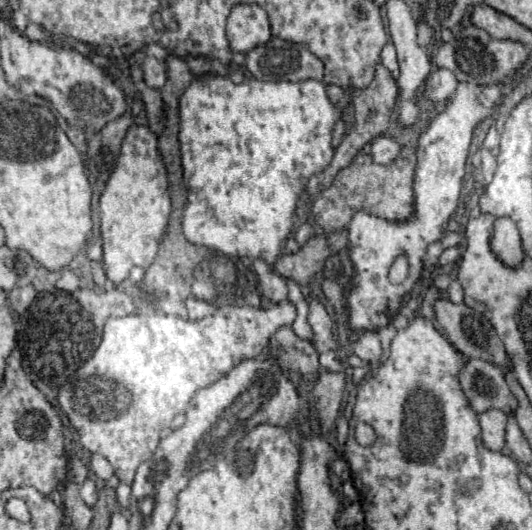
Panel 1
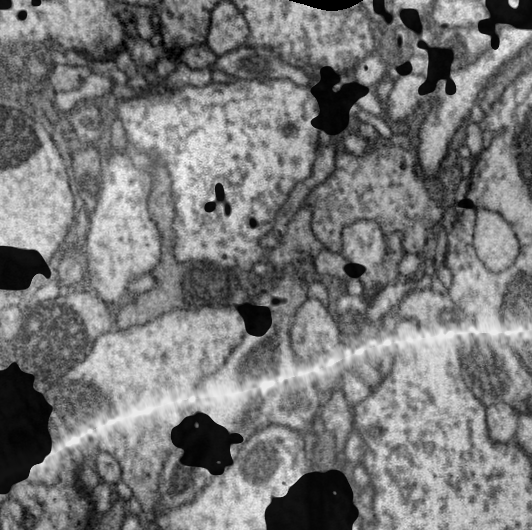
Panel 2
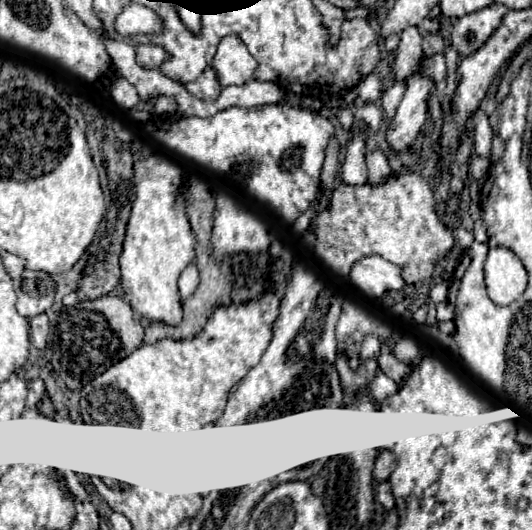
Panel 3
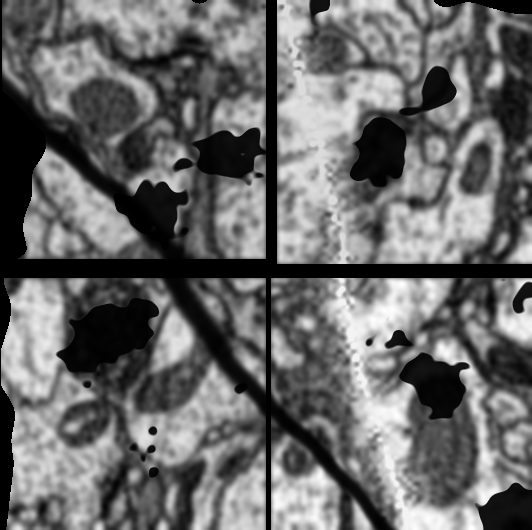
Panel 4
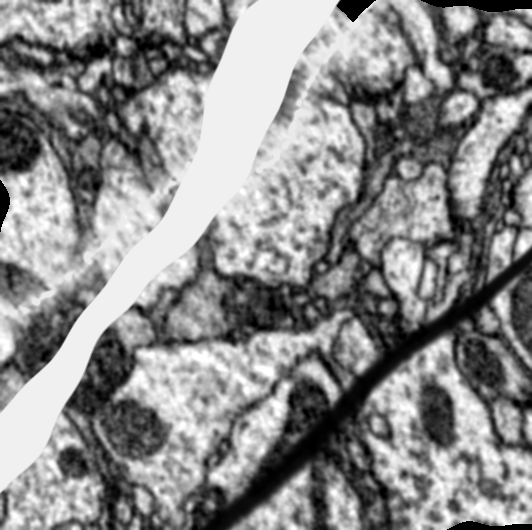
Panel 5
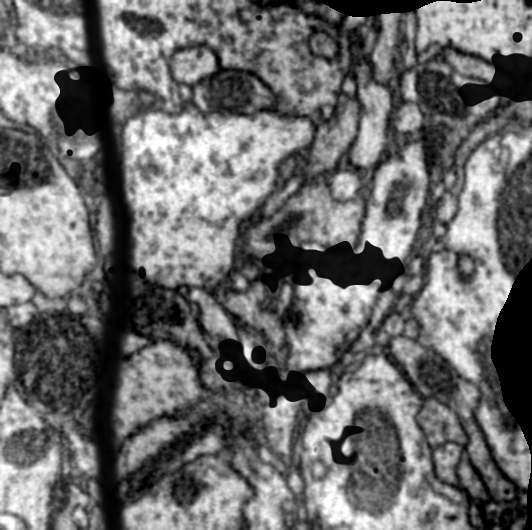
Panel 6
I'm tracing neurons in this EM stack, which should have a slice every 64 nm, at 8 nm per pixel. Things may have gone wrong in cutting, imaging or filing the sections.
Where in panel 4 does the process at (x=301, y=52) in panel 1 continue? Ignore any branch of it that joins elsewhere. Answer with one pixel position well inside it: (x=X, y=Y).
(x=328, y=50)

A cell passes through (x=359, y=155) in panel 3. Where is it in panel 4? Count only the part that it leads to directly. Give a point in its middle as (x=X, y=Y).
(x=436, y=150)

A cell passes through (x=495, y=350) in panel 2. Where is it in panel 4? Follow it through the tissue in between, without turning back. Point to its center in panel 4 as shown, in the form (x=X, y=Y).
(x=508, y=408)

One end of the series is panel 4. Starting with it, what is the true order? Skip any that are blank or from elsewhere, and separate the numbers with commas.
4, 6, 1, 5, 2, 3

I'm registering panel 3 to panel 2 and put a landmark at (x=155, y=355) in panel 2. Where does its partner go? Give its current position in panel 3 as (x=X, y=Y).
(x=188, y=366)

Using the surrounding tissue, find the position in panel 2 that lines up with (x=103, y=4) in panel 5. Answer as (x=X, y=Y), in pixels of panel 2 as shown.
(x=114, y=11)

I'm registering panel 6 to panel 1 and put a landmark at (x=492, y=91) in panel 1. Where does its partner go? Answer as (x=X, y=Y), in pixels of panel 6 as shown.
(x=456, y=127)

